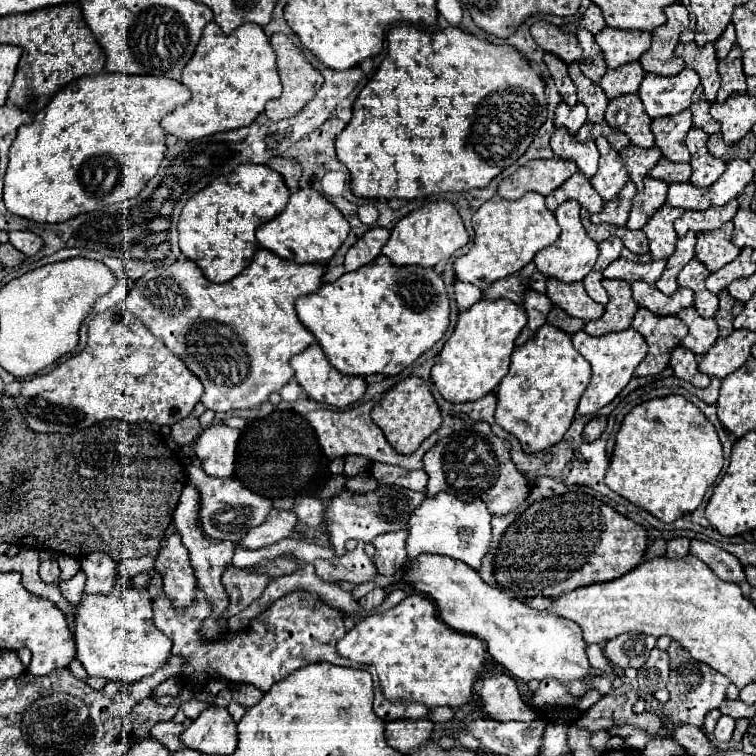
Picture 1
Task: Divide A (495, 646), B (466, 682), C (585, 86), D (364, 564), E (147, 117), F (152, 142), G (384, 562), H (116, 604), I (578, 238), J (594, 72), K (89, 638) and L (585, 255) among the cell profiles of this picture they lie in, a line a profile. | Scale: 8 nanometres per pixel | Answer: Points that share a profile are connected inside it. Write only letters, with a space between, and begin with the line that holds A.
A
B
C
D
E F
G
H K
I L
J

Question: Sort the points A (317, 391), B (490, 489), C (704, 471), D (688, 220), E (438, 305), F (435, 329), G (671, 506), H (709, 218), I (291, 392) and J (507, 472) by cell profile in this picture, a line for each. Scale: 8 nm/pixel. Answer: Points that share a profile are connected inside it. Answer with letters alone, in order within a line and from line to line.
A
B J
C G
D H
E F
I

